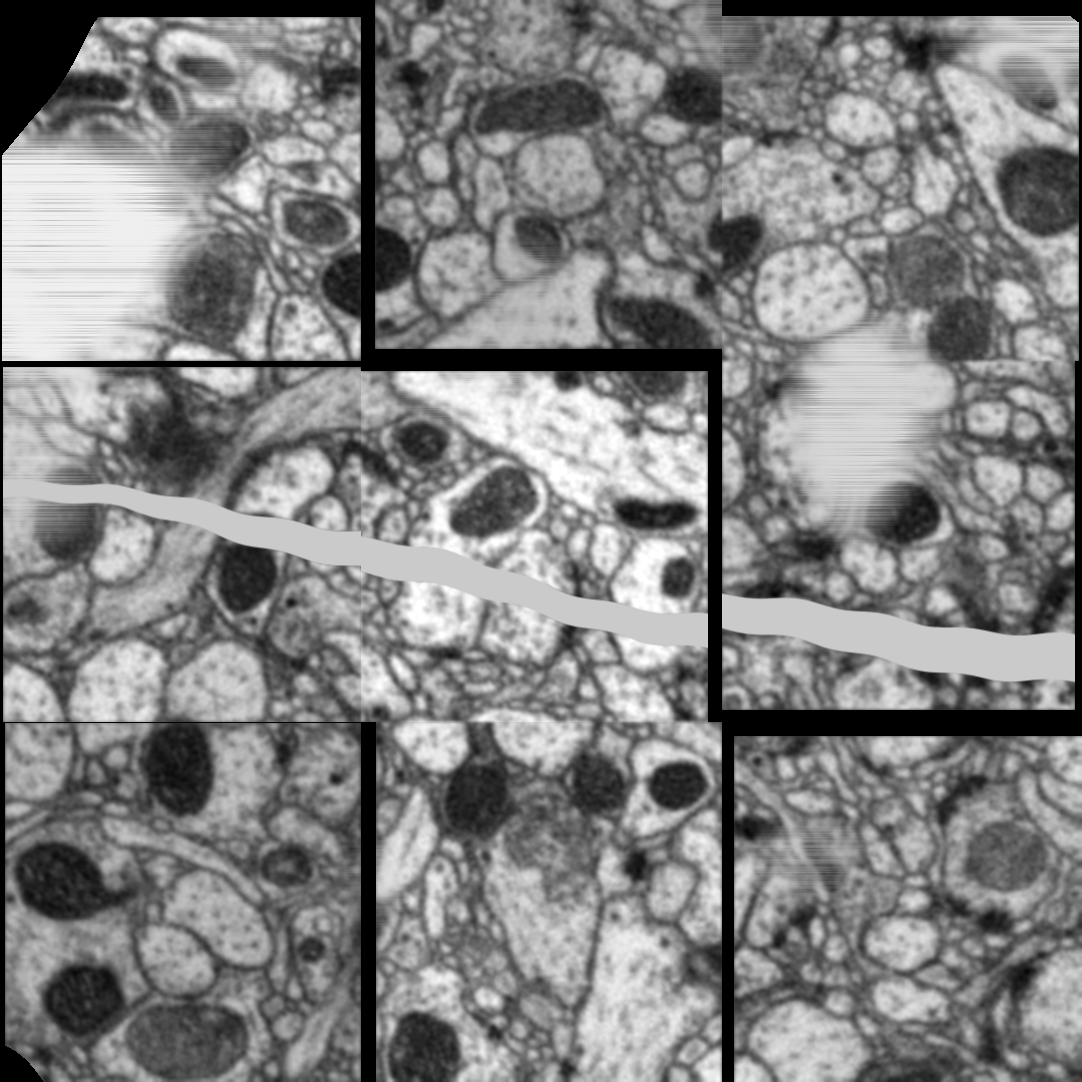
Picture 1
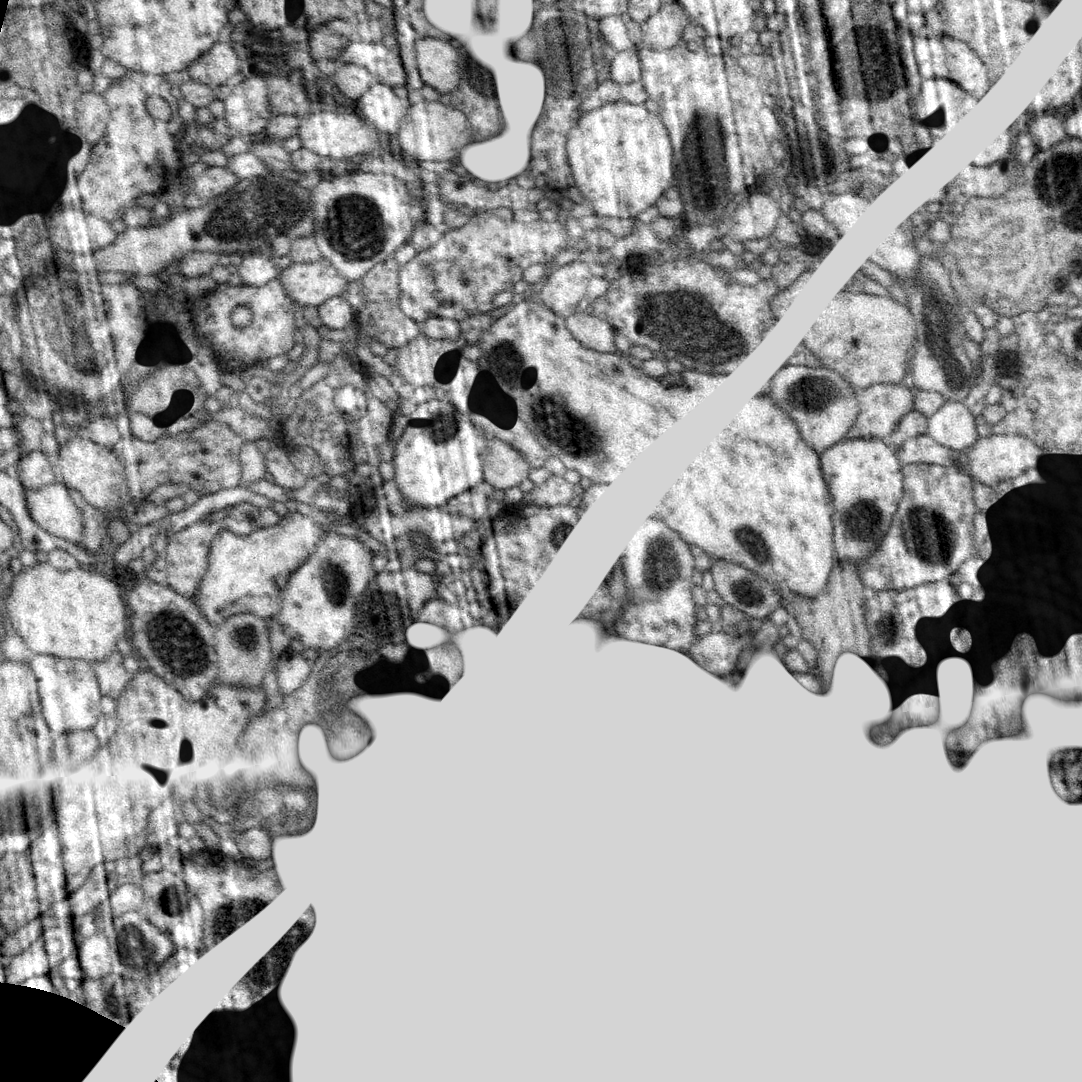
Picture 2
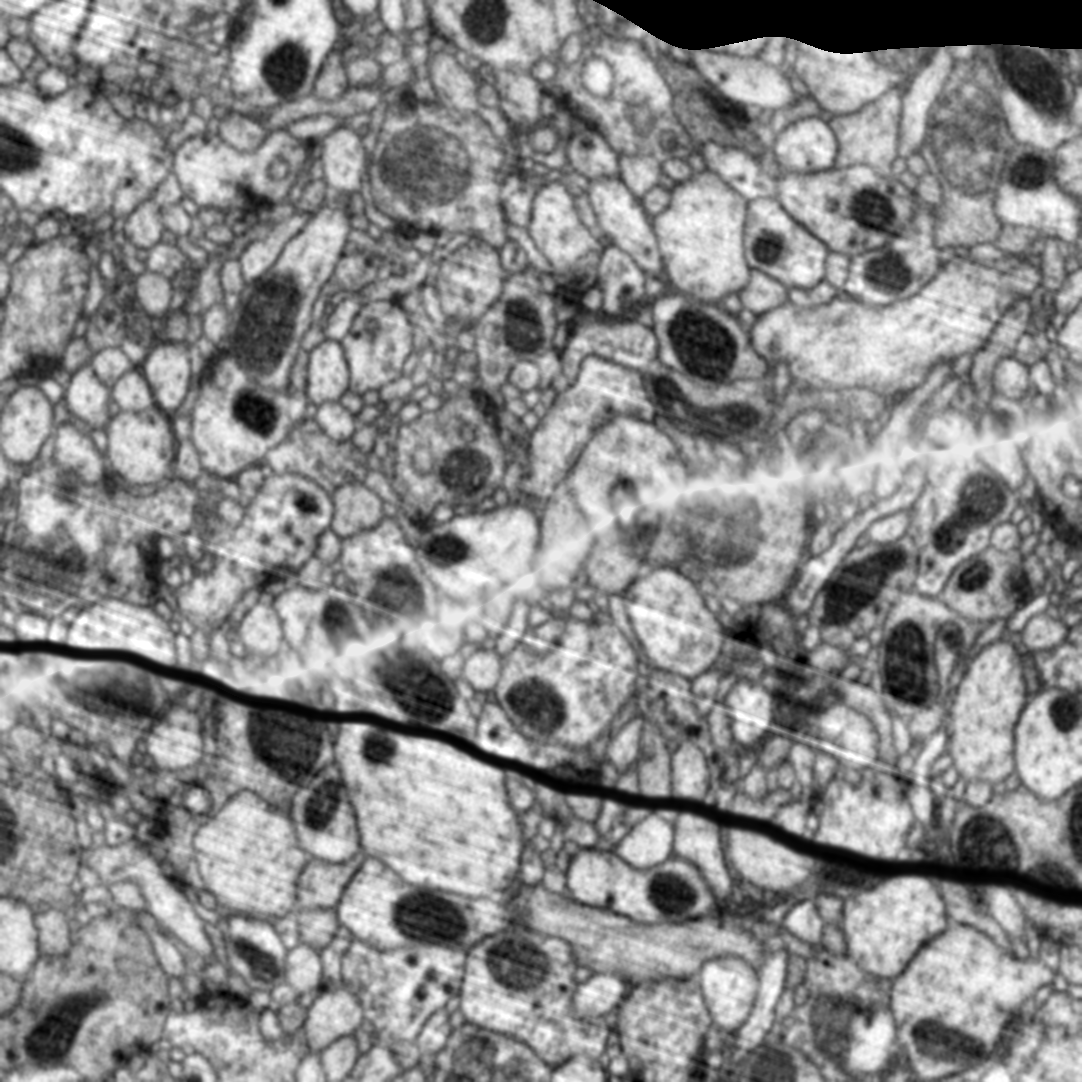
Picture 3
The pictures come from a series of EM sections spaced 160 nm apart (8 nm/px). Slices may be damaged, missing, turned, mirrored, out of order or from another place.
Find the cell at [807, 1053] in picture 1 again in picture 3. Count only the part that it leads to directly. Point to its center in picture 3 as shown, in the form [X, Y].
[700, 236]

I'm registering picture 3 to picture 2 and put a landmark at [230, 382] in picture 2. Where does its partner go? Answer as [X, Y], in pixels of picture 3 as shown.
[438, 332]

